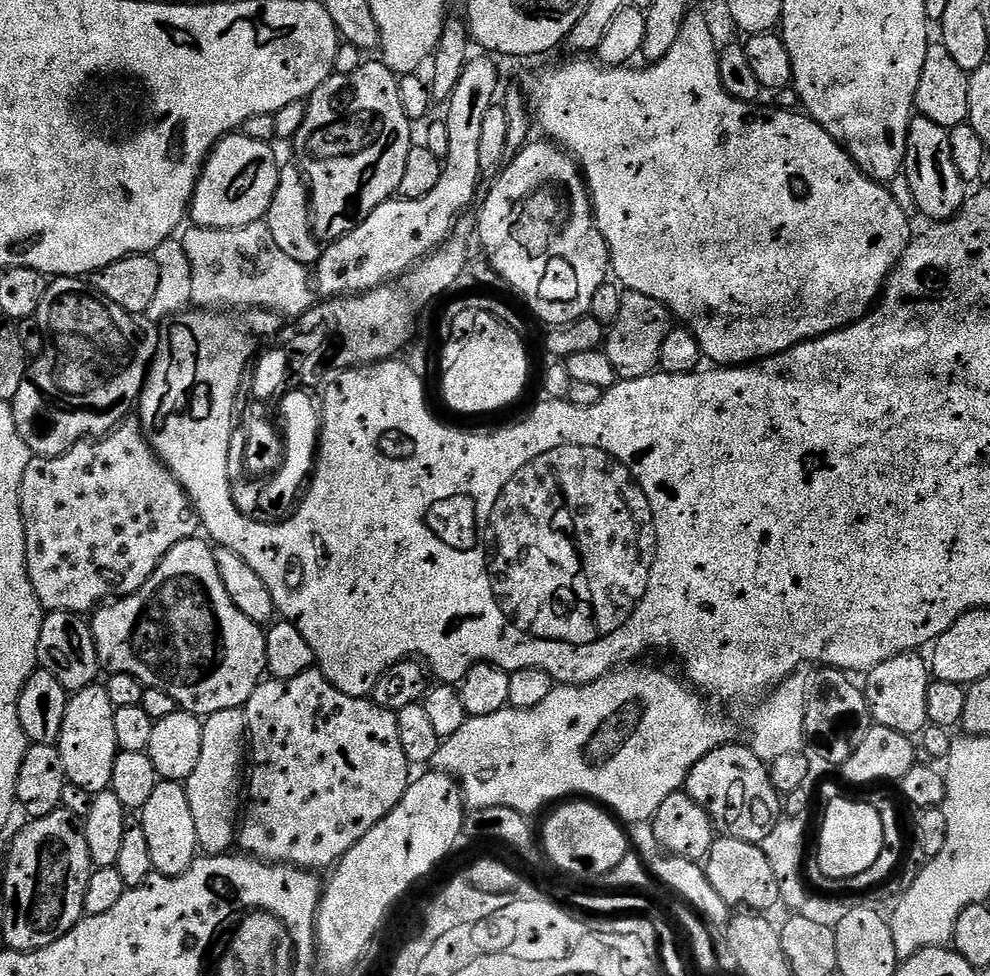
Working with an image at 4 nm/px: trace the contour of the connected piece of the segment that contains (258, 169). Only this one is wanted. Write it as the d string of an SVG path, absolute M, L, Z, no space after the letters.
M229 134L218 141L208 155L196 183L196 193L192 195L191 223L198 228L245 228L261 223L267 217L270 202L274 202L274 190L278 190L281 161L276 160L274 149L272 144L263 144L243 134Z

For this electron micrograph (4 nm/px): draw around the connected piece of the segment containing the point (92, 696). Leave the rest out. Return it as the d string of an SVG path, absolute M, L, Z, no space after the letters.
M97 682L80 692L71 693L66 706L66 718L62 718L62 734L58 741L62 766L71 787L81 788L87 794L111 789L114 758L118 751L114 738L115 713L116 707L114 702L110 702L110 694L103 683Z

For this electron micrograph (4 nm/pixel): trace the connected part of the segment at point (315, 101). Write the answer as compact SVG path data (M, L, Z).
M379 59L361 63L354 74L333 74L318 90L314 90L306 103L308 110L294 141L295 159L308 181L312 201L312 233L321 242L331 242L350 234L382 202L393 199L402 186L402 173L406 171L406 157L414 146L413 121L402 110L402 98L398 98L400 81Z

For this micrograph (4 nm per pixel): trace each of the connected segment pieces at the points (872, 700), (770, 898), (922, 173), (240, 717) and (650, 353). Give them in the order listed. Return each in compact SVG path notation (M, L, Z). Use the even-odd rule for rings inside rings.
M919 651L898 654L894 658L886 658L886 662L878 662L863 677L864 697L870 706L872 722L875 726L886 726L886 730L898 730L898 734L919 737L928 727L926 714L926 694L934 679L927 659L920 657Z
M729 836L718 838L708 851L706 871L710 878L710 886L714 886L714 890L718 890L718 894L722 894L722 898L730 906L741 904L744 907L741 909L764 914L769 911L767 908L781 903L779 882L761 845L742 842Z
M919 114L913 115L908 127L908 153L904 159L903 175L910 182L910 190L914 190L917 213L921 217L929 216L932 222L949 220L955 216L966 199L966 182L958 174L958 166L954 166L948 133L949 129Z
M244 708L218 710L218 714L203 717L202 754L198 754L198 766L186 782L190 798L190 814L194 814L194 830L198 830L200 848L207 855L219 856L227 853L231 844L238 840L238 821L242 816L242 789L246 784L246 741L248 735L248 713Z
M625 291L622 306L618 309L618 318L614 318L614 322L606 332L606 351L610 362L614 362L617 377L620 380L633 380L634 378L649 376L652 372L657 371L660 367L662 342L666 342L666 338L673 327L674 317L665 304L654 298L646 298L646 294Z

